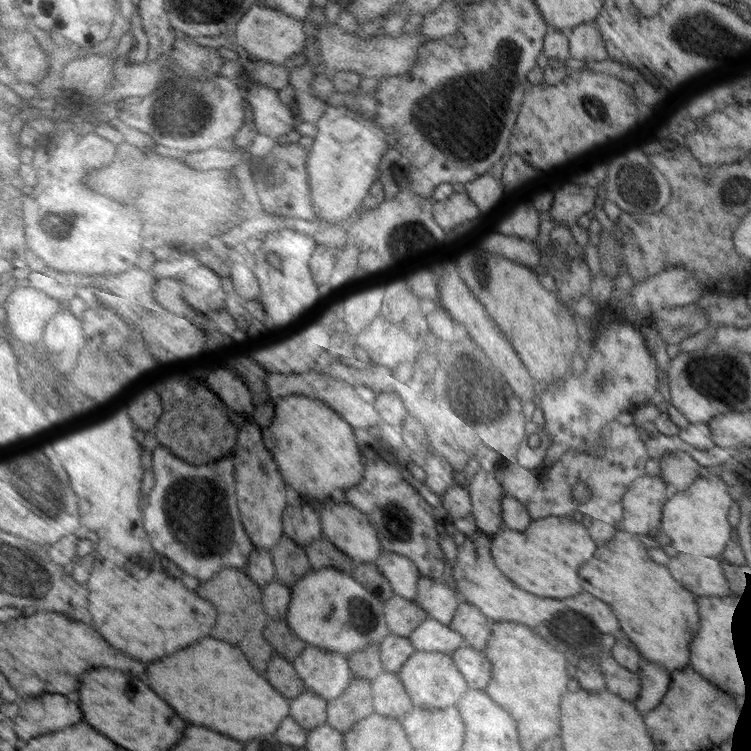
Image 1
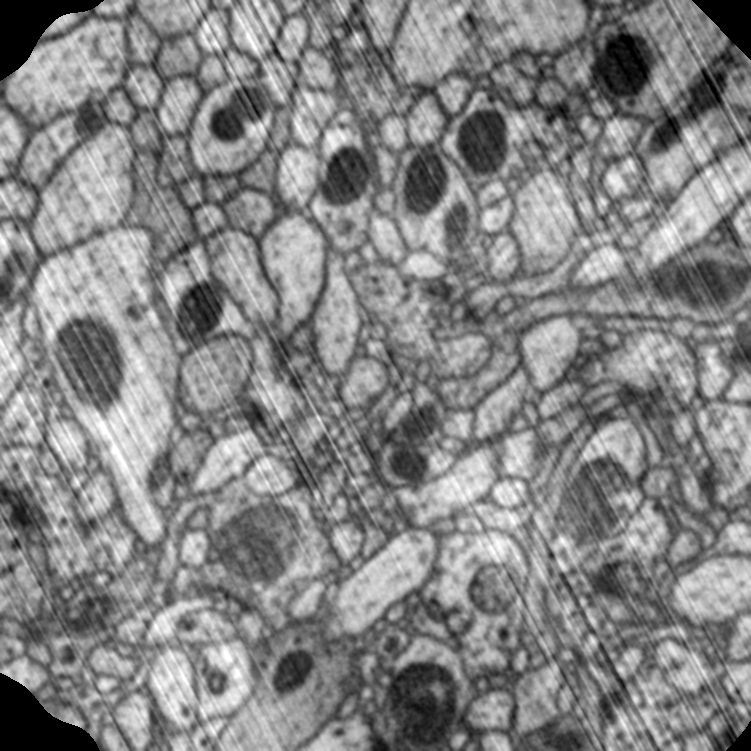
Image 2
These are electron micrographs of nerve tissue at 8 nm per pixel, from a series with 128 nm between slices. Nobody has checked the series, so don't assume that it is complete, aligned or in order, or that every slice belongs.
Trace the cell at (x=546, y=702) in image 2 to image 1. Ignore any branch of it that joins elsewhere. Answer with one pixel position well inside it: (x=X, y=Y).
(x=380, y=58)

